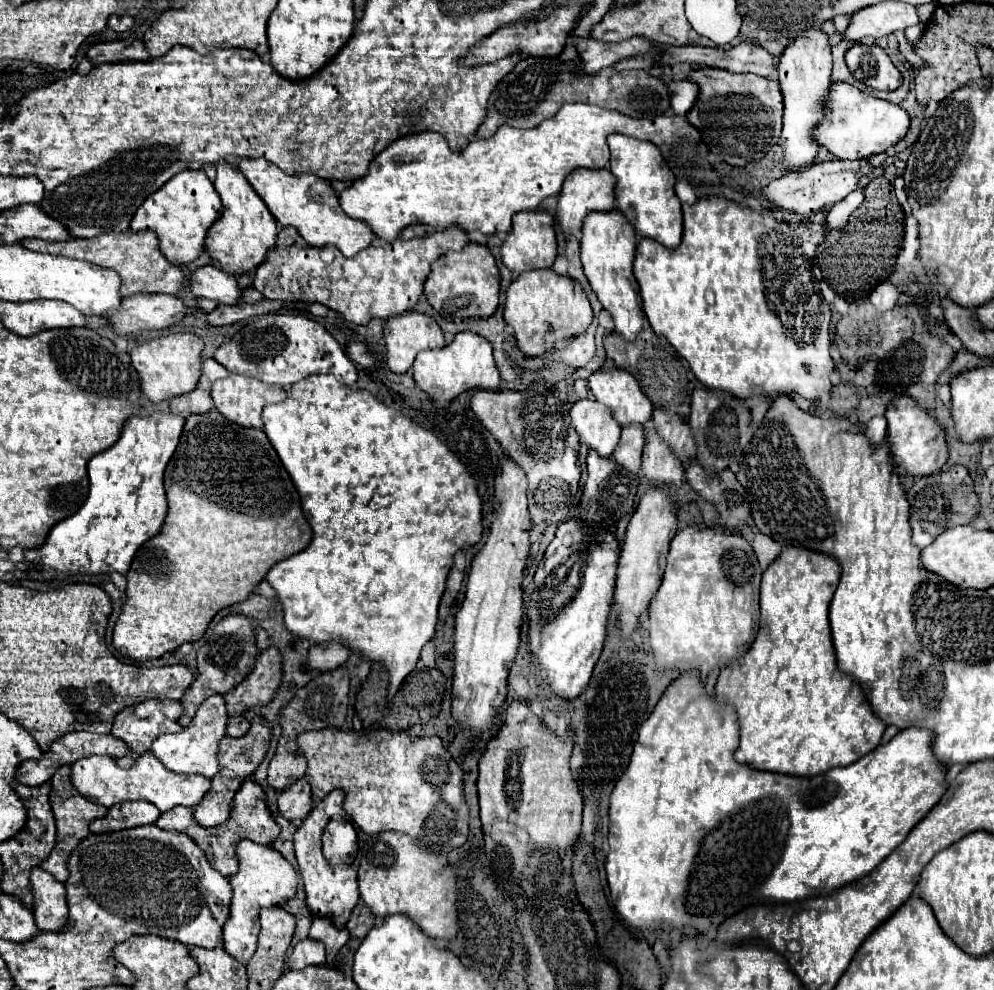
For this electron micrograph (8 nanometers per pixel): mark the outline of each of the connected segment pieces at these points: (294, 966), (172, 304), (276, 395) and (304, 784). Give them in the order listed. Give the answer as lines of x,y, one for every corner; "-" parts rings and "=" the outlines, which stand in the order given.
302,940
298,942
290,956
288,956
288,968
290,970
302,970
306,966
314,966
314,964
324,964
326,956
324,956
324,948
320,942
314,940
=
134,294
122,298
120,310
110,312
108,322
124,336
140,330
164,330
186,316
188,308
172,294
=
230,374
212,384
212,400
216,410
230,422
246,428
262,428
260,412
266,404
286,400
286,392
278,386
268,386
262,380
242,374
=
300,778
278,796
278,812
290,822
304,820
312,810
312,804
314,800
310,796
310,784
306,778

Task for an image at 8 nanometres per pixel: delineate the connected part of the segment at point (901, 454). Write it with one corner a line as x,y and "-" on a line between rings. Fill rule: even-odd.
902,396
888,406
886,420
888,420
888,436
886,436
888,446
896,466
902,468
904,474
930,476
942,470
942,466
948,460
946,436
944,436
944,430
938,426
938,422
924,408
920,408
912,398

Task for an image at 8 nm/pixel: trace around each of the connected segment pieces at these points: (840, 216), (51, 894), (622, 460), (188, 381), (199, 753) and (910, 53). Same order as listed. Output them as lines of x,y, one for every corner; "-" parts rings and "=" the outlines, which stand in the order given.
854,190
848,198
836,202
836,204
828,210
828,214
826,214
828,228
842,228
842,226
848,222
850,214
852,214
862,202
864,202
864,192
862,192
862,190
=
42,868
30,870
30,886
34,896
34,920
40,930
64,928
68,918
64,884
=
624,426
622,428
622,436
620,436
620,444
616,446
612,460
630,470
630,472
638,472
640,470
640,458
642,458
642,448
644,448
644,428
642,426
=
190,332
168,334
168,336
146,340
138,346
134,346
130,352
130,358
132,358
134,370
140,376
142,394
152,402
162,402
162,400
174,398
178,394
192,392
200,378
202,346
204,346
204,342
196,334
190,334
=
214,694
214,696
206,698
200,704
192,724
182,728
182,732
158,736
158,740
154,740
150,752
172,772
178,772
178,774
202,774
206,778
212,778
212,776
216,776
220,772
216,752
218,752
218,742
224,738
224,734
226,734
224,698
220,694
=
896,32
896,38
898,38
898,50
900,50
900,54
914,66
914,68
922,68
924,66
924,62
922,62
922,58
918,58
916,56
916,52
914,52
914,48
906,42
906,38
904,38
904,34
902,32

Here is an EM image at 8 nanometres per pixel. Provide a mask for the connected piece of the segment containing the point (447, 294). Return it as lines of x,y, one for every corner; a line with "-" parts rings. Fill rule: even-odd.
470,242
460,252
446,252
434,264
424,284
424,296
430,306
446,320
454,318
488,318
498,308
498,268
486,246

